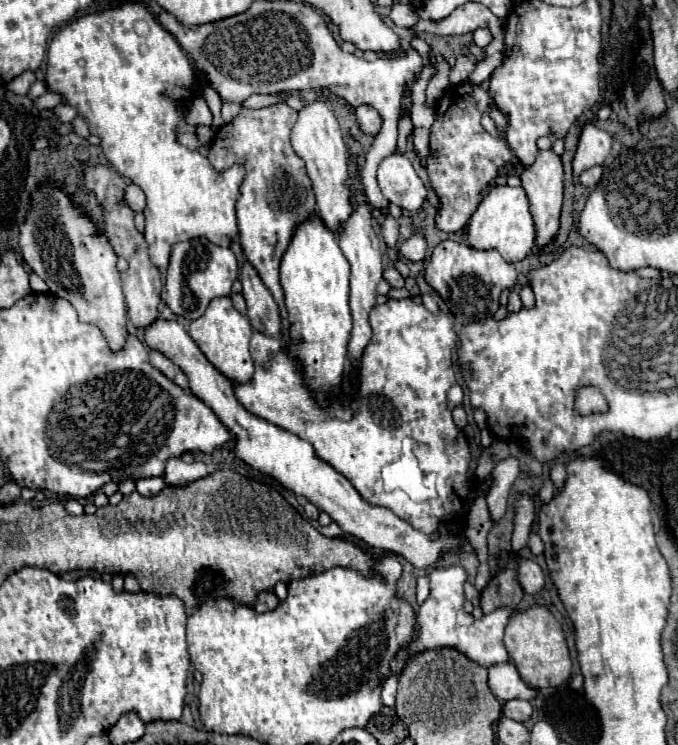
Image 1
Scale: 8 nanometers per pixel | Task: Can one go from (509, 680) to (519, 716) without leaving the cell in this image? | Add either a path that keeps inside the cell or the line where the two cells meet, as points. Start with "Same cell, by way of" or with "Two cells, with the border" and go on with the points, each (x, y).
Two cells, with the border (503, 703), (506, 703), (508, 700), (513, 699), (522, 699), (534, 702)

